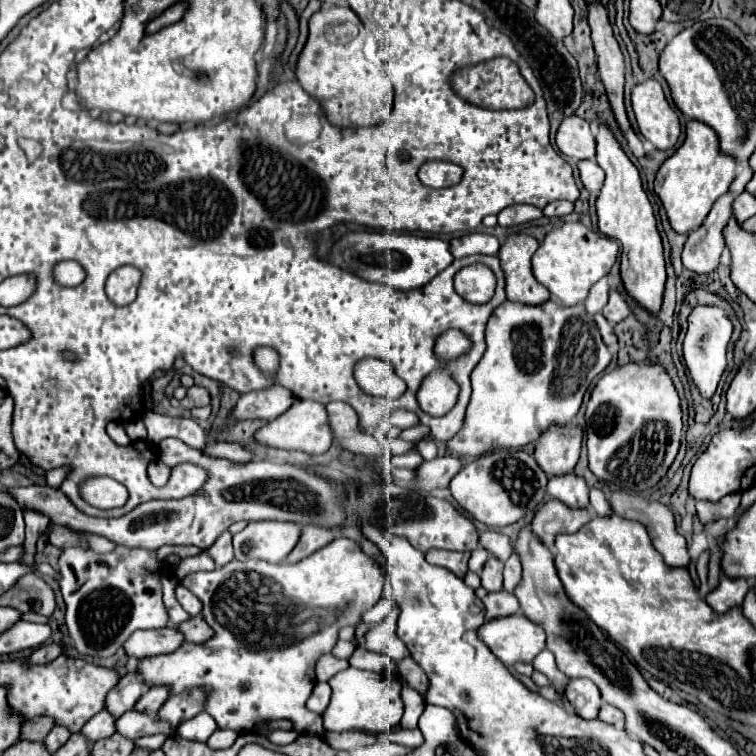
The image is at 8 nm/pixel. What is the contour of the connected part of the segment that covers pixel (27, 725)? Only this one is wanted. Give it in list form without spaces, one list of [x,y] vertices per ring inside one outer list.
[[[45,716],[27,720],[27,722],[23,722],[23,726],[21,726],[21,736],[19,736],[19,740],[41,742],[41,740],[47,736],[47,732],[49,732],[51,728],[53,728],[53,720],[45,718]]]

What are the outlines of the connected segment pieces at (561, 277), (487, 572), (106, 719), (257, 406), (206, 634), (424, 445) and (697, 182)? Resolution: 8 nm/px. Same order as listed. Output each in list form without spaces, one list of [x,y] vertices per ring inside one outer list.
[[[565,222],[553,228],[533,254],[533,274],[557,302],[565,306],[575,306],[585,302],[589,288],[599,278],[609,274],[609,270],[617,260],[617,254],[619,244],[613,238],[599,234],[583,226],[581,222]]]
[[[489,556],[481,570],[481,586],[487,592],[497,592],[503,588],[503,562],[497,560],[495,556]]]
[[[101,710],[97,716],[93,716],[83,728],[81,734],[89,740],[89,742],[97,742],[101,738],[107,738],[115,732],[115,718],[109,716],[109,712]]]
[[[271,384],[265,390],[255,390],[243,394],[233,410],[235,420],[265,420],[271,421],[283,414],[295,402],[295,396],[281,384]]]
[[[195,616],[195,618],[189,618],[189,620],[181,622],[177,626],[177,630],[185,636],[187,642],[193,642],[193,644],[203,644],[205,640],[209,640],[213,636],[213,630],[203,620],[203,616]]]
[[[421,440],[417,442],[417,450],[425,460],[433,460],[437,456],[437,444],[433,440]]]
[[[689,120],[685,128],[685,142],[671,158],[663,162],[655,178],[655,192],[659,194],[667,210],[673,230],[679,234],[691,232],[703,224],[715,200],[729,190],[729,184],[735,180],[737,170],[737,160],[719,148],[719,138],[713,128],[699,120]]]

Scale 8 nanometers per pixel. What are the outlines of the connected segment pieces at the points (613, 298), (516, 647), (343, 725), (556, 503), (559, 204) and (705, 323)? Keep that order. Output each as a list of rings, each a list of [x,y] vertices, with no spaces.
[[[611,290],[609,302],[607,302],[607,306],[603,308],[603,316],[609,320],[611,326],[615,326],[617,322],[625,320],[629,314],[631,314],[631,308],[629,308],[627,296],[621,294],[621,292],[617,292],[617,290]]]
[[[523,612],[485,620],[477,628],[477,634],[505,666],[517,662],[531,664],[545,648],[545,630],[533,624]]]
[[[347,668],[337,672],[329,686],[333,690],[331,702],[321,714],[323,728],[327,732],[347,732],[347,730],[363,730],[363,732],[389,732],[393,726],[399,726],[403,716],[403,700],[401,700],[401,680],[395,676],[385,676],[377,672]]]
[[[553,498],[535,512],[531,528],[543,540],[543,544],[553,550],[557,534],[573,534],[589,520],[591,512],[587,508],[569,508],[561,500]]]
[[[553,200],[551,204],[547,204],[543,208],[543,214],[545,216],[565,216],[565,214],[571,214],[573,212],[573,202],[569,200]]]
[[[697,306],[689,316],[689,330],[683,342],[683,358],[693,382],[699,386],[699,392],[705,398],[711,398],[715,394],[719,378],[727,366],[727,344],[731,340],[731,332],[733,324],[721,308]]]

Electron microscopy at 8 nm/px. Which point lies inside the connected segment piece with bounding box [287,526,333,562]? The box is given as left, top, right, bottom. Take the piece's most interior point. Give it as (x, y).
(313, 538)

